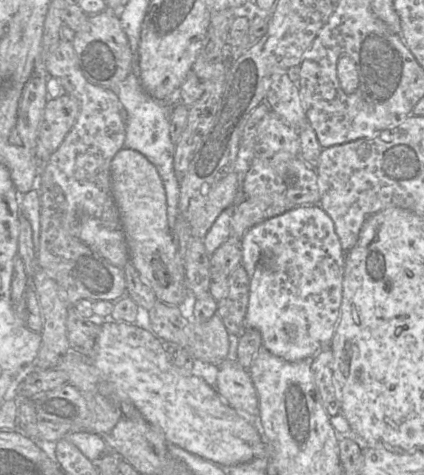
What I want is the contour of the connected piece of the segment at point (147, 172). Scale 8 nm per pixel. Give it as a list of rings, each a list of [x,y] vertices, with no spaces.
[[[122,148],[110,164],[112,194],[118,207],[129,251],[129,261],[140,276],[151,286],[158,300],[179,306],[186,298],[185,267],[177,254],[173,236],[168,226],[167,197],[163,181],[156,167],[140,152]]]

